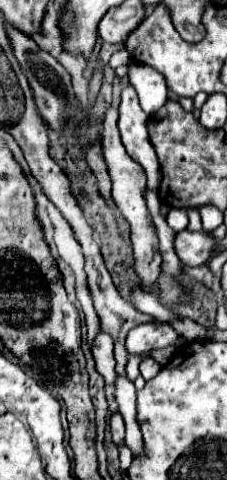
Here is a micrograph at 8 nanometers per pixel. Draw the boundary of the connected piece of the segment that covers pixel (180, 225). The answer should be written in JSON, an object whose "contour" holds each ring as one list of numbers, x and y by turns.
{"contour":[[172,209,172,211,168,213,166,221,168,221,168,225,170,225,174,231,182,231,182,229,186,229,186,225,188,225,188,215,186,215,184,209]]}

